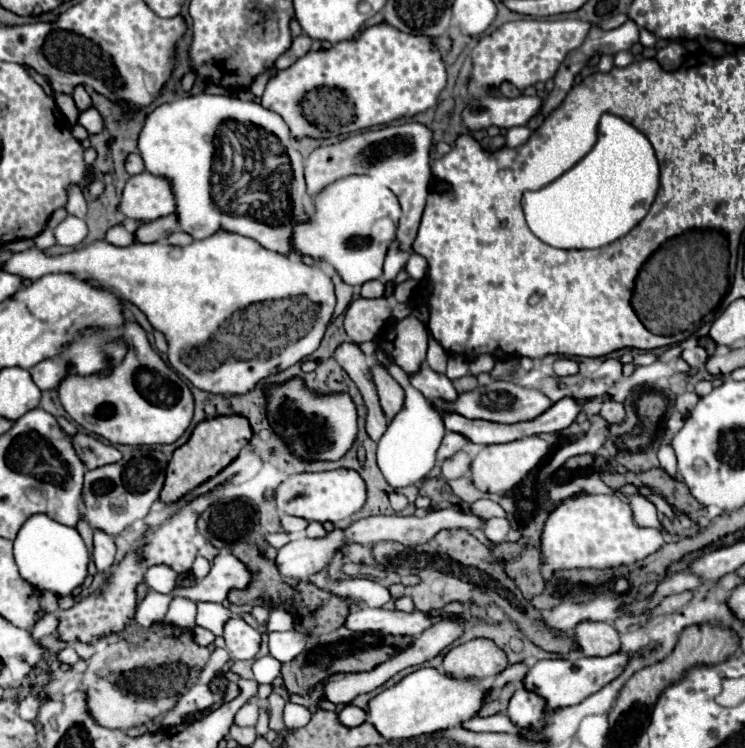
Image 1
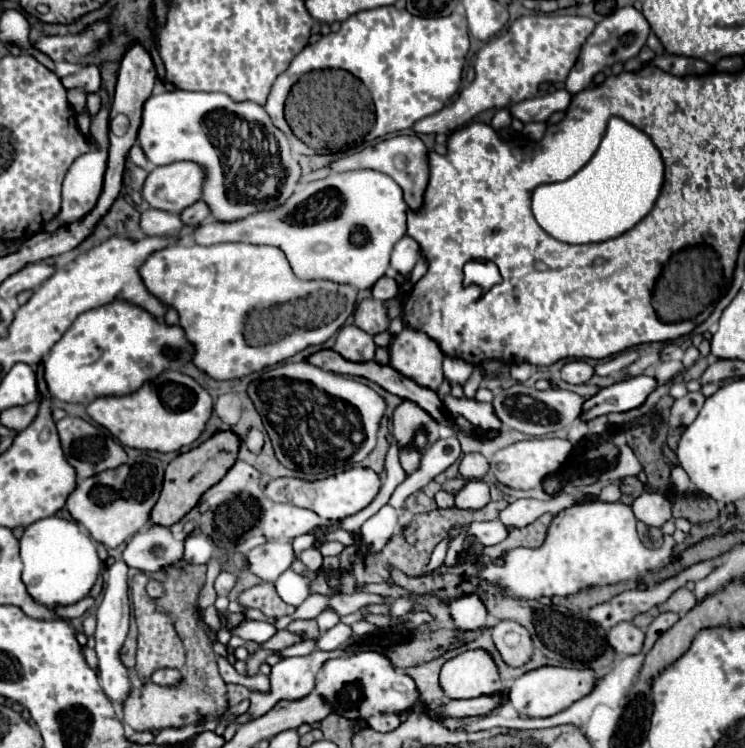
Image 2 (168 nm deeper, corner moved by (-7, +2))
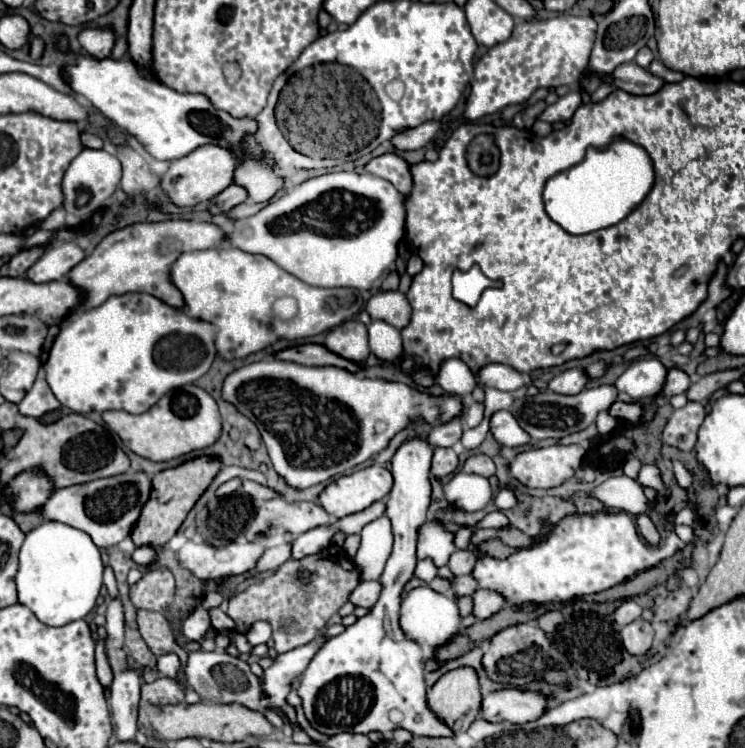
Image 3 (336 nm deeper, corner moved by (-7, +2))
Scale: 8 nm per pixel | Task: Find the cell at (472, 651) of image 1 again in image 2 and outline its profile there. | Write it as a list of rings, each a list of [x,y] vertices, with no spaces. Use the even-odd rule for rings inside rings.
[[[483,648],[467,650],[447,660],[439,682],[451,698],[475,698],[505,690],[493,656]]]

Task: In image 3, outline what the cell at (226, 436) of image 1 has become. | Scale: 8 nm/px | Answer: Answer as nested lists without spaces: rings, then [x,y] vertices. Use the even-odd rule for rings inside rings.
[[[201,456],[187,460],[177,468],[169,468],[155,474],[151,480],[151,496],[141,508],[141,516],[131,530],[131,540],[135,542],[135,546],[153,546],[153,548],[165,546],[169,538],[179,530],[179,526],[183,524],[183,520],[187,518],[189,510],[195,506],[199,496],[207,490],[219,468],[221,468],[219,458]]]

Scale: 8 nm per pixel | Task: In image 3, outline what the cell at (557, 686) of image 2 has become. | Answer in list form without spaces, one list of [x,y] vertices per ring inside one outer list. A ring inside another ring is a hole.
[[[497,690],[481,700],[481,718],[487,722],[511,722],[525,724],[537,720],[545,712],[547,698],[537,692],[521,690]]]

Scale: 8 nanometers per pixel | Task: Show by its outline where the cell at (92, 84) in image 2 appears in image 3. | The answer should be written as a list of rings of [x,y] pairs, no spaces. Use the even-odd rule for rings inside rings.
[[[85,28],[79,34],[79,42],[85,52],[89,52],[95,58],[107,58],[111,56],[111,50],[115,46],[115,32],[113,28]]]

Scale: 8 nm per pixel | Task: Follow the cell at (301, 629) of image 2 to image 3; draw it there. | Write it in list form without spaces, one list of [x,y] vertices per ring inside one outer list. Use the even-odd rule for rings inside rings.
[[[333,544],[323,550],[323,554],[313,554],[303,560],[287,560],[275,570],[275,574],[233,596],[229,600],[227,616],[233,618],[235,630],[243,634],[247,634],[247,630],[259,620],[269,622],[275,636],[275,648],[283,654],[315,640],[315,636],[323,632],[327,620],[347,602],[359,580],[361,574],[357,566],[347,558],[343,548]]]

